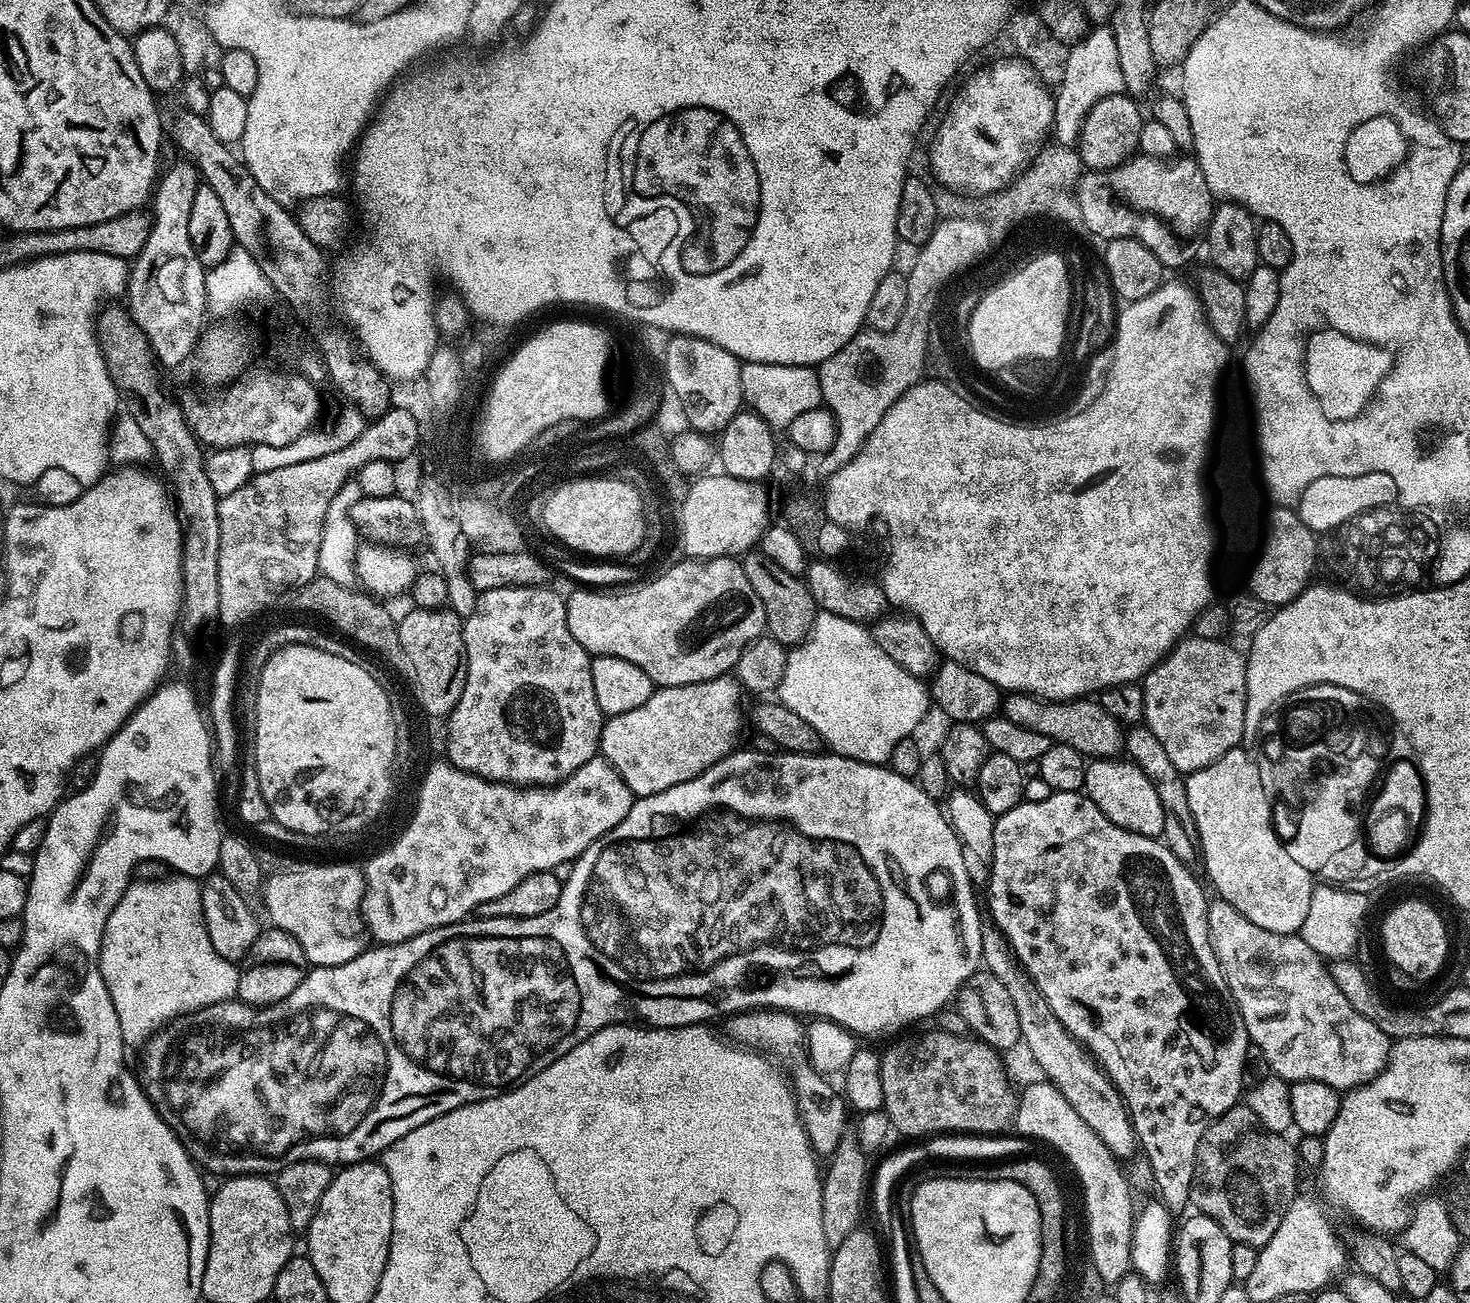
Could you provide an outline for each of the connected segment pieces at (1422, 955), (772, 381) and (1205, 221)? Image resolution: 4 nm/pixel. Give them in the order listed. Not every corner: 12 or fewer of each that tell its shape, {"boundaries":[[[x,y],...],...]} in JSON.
{"boundaries":[[[1424,900],[1384,916],[1387,963],[1419,982],[1448,960],[1448,928]],[[741,363],[743,403],[773,430],[824,404],[807,364]],[[1137,154],[1112,188],[1168,216],[1184,236],[1207,229],[1214,197],[1192,158]]]}

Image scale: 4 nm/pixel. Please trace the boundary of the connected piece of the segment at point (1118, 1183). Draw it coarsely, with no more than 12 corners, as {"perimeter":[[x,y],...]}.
{"perimeter":[[1049,1080],[1017,1099],[1015,1131],[1056,1148],[1084,1198],[1105,1285],[1131,1269],[1133,1189],[1119,1159]]}

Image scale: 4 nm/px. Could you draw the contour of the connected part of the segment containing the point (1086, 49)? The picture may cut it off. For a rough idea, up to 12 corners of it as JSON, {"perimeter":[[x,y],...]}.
{"perimeter":[[1111,27],[1068,48],[1057,142],[1079,141],[1088,111],[1124,92]]}

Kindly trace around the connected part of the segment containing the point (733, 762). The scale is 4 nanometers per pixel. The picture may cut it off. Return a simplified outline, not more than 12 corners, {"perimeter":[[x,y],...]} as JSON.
{"perimeter":[[731,752],[534,918],[183,1013],[205,1173],[347,1166],[611,1024],[933,1017],[949,817]]}

